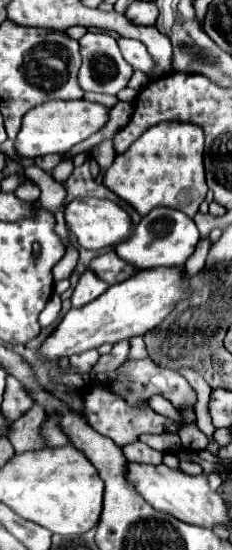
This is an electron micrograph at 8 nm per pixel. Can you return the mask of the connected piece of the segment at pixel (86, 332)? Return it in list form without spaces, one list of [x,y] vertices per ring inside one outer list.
[[[153,267],[139,271],[131,279],[111,285],[101,297],[79,309],[69,309],[55,331],[41,343],[39,353],[43,359],[57,363],[61,357],[79,355],[89,349],[97,349],[103,343],[117,343],[135,335],[145,335],[157,327],[175,307],[175,303],[189,295],[187,281],[175,267]]]

